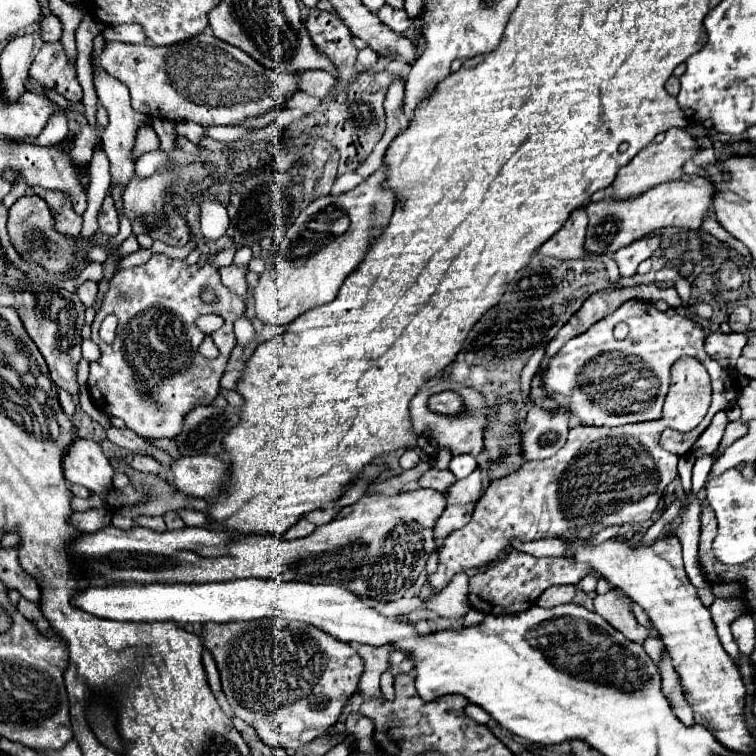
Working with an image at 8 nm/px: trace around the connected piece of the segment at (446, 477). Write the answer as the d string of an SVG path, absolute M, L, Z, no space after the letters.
M428 469L420 479L418 479L418 485L420 487L432 487L436 491L442 491L448 489L452 485L452 481L456 481L456 477L446 469L446 471L438 471L438 469Z

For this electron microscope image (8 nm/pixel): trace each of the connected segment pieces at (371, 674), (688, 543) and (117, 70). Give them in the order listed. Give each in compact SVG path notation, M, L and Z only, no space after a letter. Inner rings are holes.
M360 645L358 647L358 655L364 661L364 673L362 673L358 691L364 697L372 697L372 695L374 697L382 697L378 681L380 681L380 675L388 669L388 657L390 657L390 653L392 653L390 645L380 645L380 647Z
M690 497L688 509L682 513L682 525L676 529L676 535L680 535L684 565L686 565L686 573L692 585L698 589L712 587L706 581L704 571L700 569L700 561L698 561L698 539L700 539L700 499L698 497Z
M212 33L194 35L182 43L158 47L158 45L132 45L132 43L106 43L98 55L92 55L92 67L104 69L108 75L116 77L130 89L132 107L148 113L152 119L172 119L172 121L192 121L198 125L240 125L246 119L260 117L270 109L282 107L286 103L286 93L298 91L300 73L270 73L266 71L244 71L244 51L216 39Z

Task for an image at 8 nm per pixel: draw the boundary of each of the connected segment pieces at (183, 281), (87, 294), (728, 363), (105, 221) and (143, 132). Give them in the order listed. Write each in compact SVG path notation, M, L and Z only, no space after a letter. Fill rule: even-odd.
M154 253L148 263L118 271L92 323L92 341L98 343L102 351L102 357L90 363L88 391L94 405L104 409L110 417L120 417L128 429L144 439L174 439L192 409L210 405L216 399L226 361L236 345L232 325L242 313L244 301L222 285L218 269L210 263L188 267L184 261ZM204 289L214 291L214 303L202 301L200 295ZM122 293L128 295L126 301L120 299ZM110 313L118 317L118 329L114 343L108 345L100 339L98 329L102 319ZM206 313L224 319L224 327L212 333L220 351L216 359L206 359L198 351L206 335L194 321Z
M86 281L78 287L78 297L86 307L94 307L98 301L98 285L94 281Z
M712 331L704 341L706 353L730 371L736 367L736 359L740 357L740 351L744 345L746 345L746 339L742 335L722 333L722 331Z
M106 195L103 201L102 209L98 213L98 225L97 233L108 235L108 237L114 237L118 233L118 213L111 195Z
M140 127L136 133L136 157L160 147L160 139L152 127Z

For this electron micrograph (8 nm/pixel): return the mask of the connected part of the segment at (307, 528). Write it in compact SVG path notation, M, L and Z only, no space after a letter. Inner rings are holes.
M300 519L296 525L292 525L286 533L284 533L284 539L300 539L300 537L306 537L310 533L314 533L316 525L310 523L308 519Z

